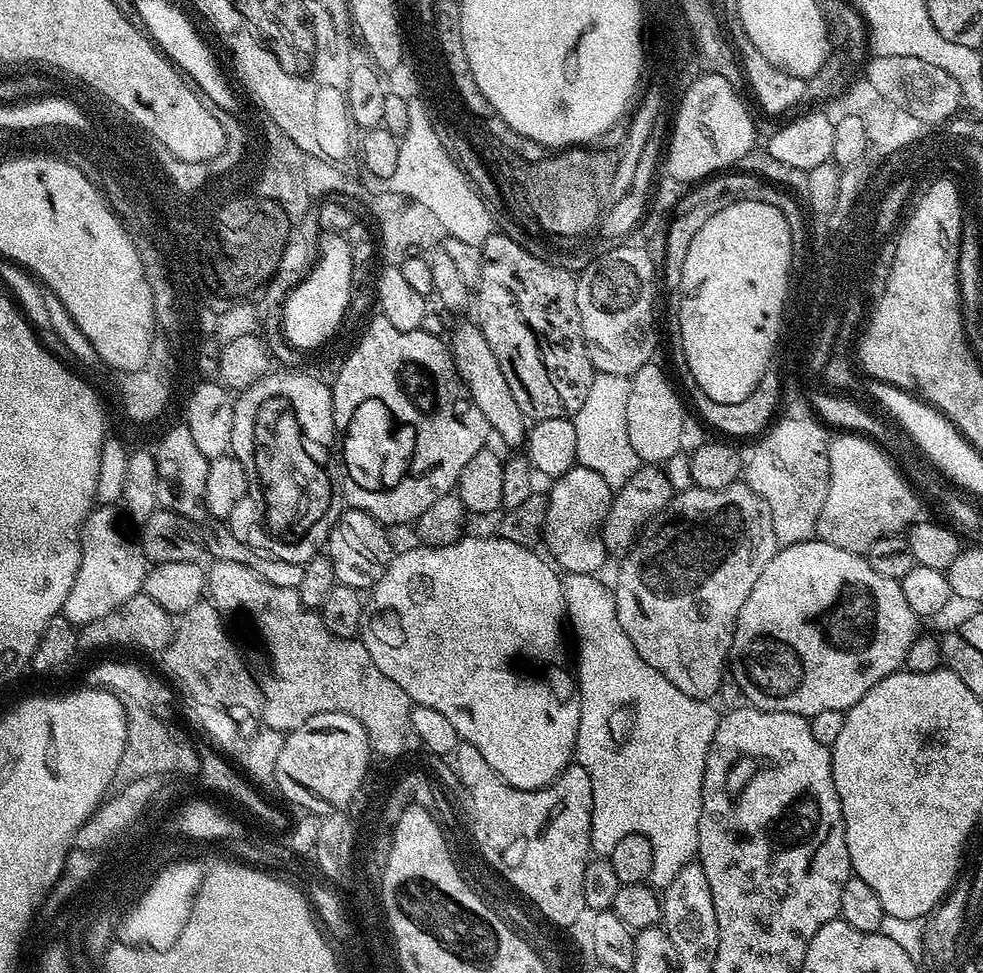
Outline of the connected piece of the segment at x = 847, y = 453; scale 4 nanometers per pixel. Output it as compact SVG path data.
M860 434L838 435L842 436L833 435L828 441L832 477L816 536L842 550L864 554L878 538L911 528L921 515L920 500L900 477L901 469L877 443Z

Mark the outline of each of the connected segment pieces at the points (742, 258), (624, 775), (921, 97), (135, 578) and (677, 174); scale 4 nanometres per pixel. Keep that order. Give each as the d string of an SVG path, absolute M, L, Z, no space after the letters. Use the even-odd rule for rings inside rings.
M739 200L730 206L726 206L724 210L719 210L718 214L714 214L712 218L708 218L704 223L702 230L698 230L698 234L694 234L694 242L690 242L690 250L686 253L686 262L682 262L682 278L678 289L679 295L684 297L680 300L680 348L684 351L684 360L688 363L688 372L692 375L692 384L695 387L706 390L708 397L714 402L722 402L723 404L737 404L745 400L749 394L758 386L760 377L770 365L764 361L764 342L756 342L756 338L772 338L772 334L760 324L756 322L756 314L768 312L769 314L778 314L780 316L780 299L782 296L778 292L778 282L781 281L785 273L791 272L794 266L792 262L784 259L786 253L791 253L792 235L790 234L790 226L786 222L786 218L782 218L782 214L774 206L770 206L766 202L758 202L757 200Z
M568 574L563 577L562 583L564 585L566 620L570 625L571 635L572 632L576 635L576 656L580 659L577 664L576 661L574 664L574 675L578 681L580 693L580 721L578 722L574 760L575 763L584 767L586 774L590 774L590 786L594 790L592 829L590 830L592 852L597 857L607 858L614 850L614 846L618 846L620 839L626 838L626 834L642 834L646 838L650 838L650 842L654 846L654 866L650 880L657 889L663 890L670 882L674 882L674 878L678 874L678 870L682 870L682 866L693 863L698 856L698 818L702 810L702 782L704 781L710 742L714 738L714 730L720 725L720 716L711 708L711 703L708 700L695 700L690 698L690 694L682 694L682 690L678 690L678 686L674 686L674 682L670 682L665 676L658 674L658 670L654 670L654 666L647 664L638 654L638 650L634 650L634 642L630 642L626 630L622 630L622 622L618 622L615 614L596 616L596 604L592 601L592 588L588 585L589 577Z
M873 55L866 66L868 69L862 72L863 79L868 80L896 108L916 120L940 124L955 112L956 107L961 107L958 82L954 82L954 78L944 70L930 66L930 62L922 62L922 58ZM910 74L916 74L916 82L910 80Z
M96 506L89 512L84 521L80 537L80 565L74 578L74 586L70 586L70 594L66 594L63 616L77 626L90 622L98 622L98 618L106 618L110 610L118 610L122 602L141 595L144 587L146 561L139 543L127 540L116 525L116 511L112 506Z
M700 74L685 87L680 117L671 125L667 175L687 182L700 182L739 165L745 154L752 151L757 143L756 124L743 98L736 92L739 91L726 82L726 78L711 74Z

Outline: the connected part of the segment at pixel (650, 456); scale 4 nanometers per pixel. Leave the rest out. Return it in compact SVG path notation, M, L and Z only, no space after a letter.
M656 362L644 364L630 378L630 398L626 402L626 430L630 434L630 446L634 446L637 461L648 466L660 466L681 455L680 443L684 440L684 408L680 405L680 396L672 389L668 376L656 365Z

